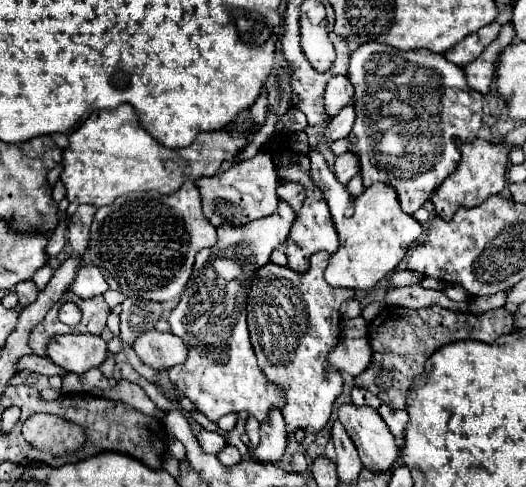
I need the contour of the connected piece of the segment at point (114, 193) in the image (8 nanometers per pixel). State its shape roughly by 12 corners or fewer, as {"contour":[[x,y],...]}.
{"contour":[[129,104],[93,112],[63,148],[71,204],[129,192],[175,192],[215,176],[255,130],[225,130],[167,148]]}

